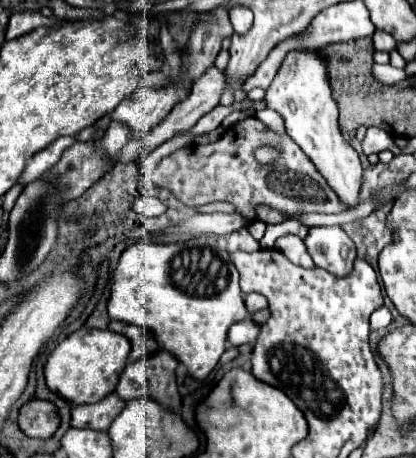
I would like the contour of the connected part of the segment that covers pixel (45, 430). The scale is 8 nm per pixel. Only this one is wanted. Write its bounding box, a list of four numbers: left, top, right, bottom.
[19,399,59,439]

